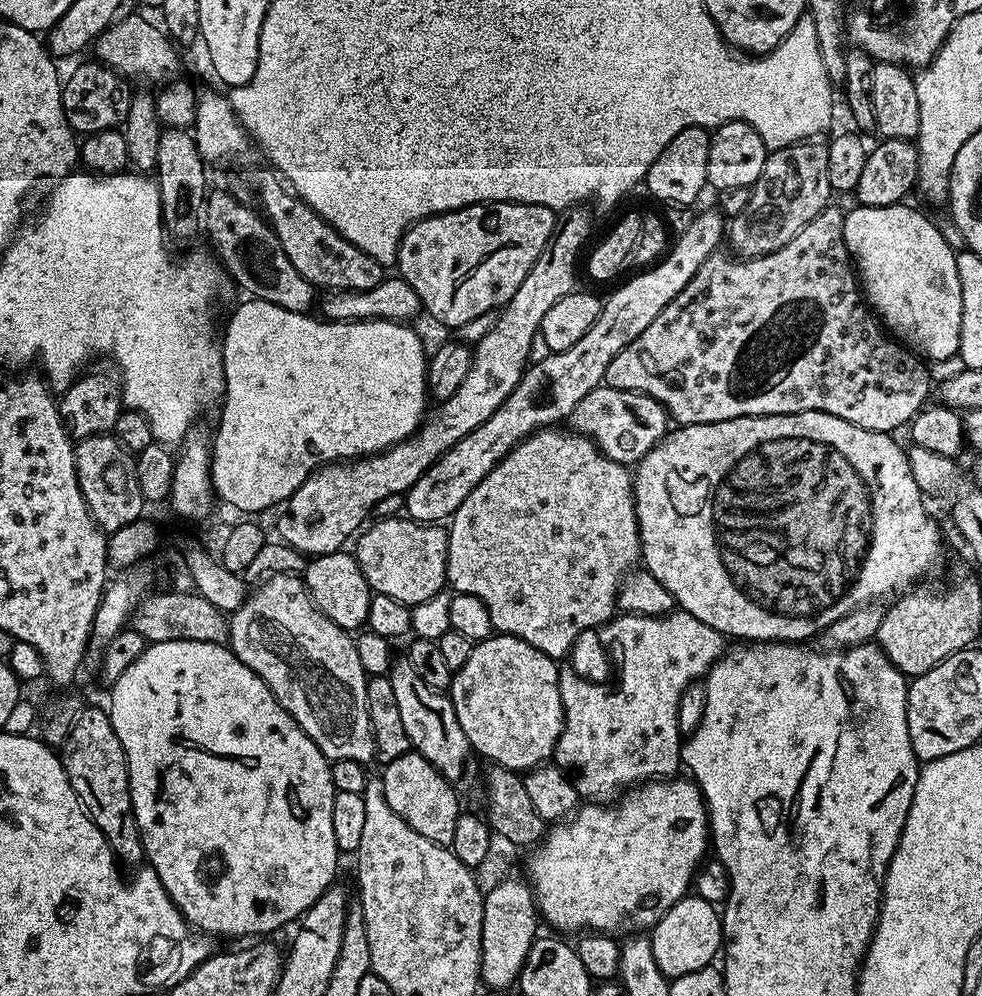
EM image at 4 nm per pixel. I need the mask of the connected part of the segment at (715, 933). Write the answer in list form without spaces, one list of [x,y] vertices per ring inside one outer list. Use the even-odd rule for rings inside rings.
[[[695,894],[683,896],[677,904],[660,921],[650,929],[650,939],[654,950],[654,962],[658,962],[658,970],[669,978],[682,974],[694,974],[694,970],[702,970],[717,959],[722,948],[722,916],[717,905],[706,902]]]

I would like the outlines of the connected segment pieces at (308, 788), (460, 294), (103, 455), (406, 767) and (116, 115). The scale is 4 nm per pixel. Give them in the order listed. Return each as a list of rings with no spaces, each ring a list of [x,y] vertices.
[[[179,640],[178,642],[148,644],[138,658],[138,662],[134,662],[134,666],[128,667],[126,674],[122,674],[122,678],[118,678],[115,684],[111,685],[110,692],[112,692],[112,705],[107,705],[106,711],[112,719],[114,734],[118,734],[118,742],[122,742],[122,750],[126,754],[128,781],[132,791],[132,805],[134,806],[136,821],[140,827],[140,837],[144,843],[144,854],[147,863],[156,871],[162,886],[166,890],[166,894],[176,903],[176,909],[184,915],[189,925],[195,931],[207,934],[212,938],[215,938],[215,936],[256,936],[252,938],[264,938],[267,937],[264,936],[267,932],[276,932],[279,928],[286,927],[291,920],[292,923],[299,921],[308,908],[314,906],[314,902],[318,902],[321,894],[327,888],[333,887],[335,881],[332,879],[336,876],[336,856],[338,857],[338,849],[334,842],[334,798],[337,791],[334,782],[330,778],[331,763],[324,757],[322,750],[318,750],[315,742],[298,726],[298,722],[294,722],[291,714],[280,705],[278,698],[266,686],[266,682],[262,682],[262,678],[258,678],[258,674],[254,674],[254,670],[247,668],[232,652],[231,647],[222,644],[211,644],[210,642],[186,642],[185,640]]]
[[[493,202],[490,204],[472,204],[468,208],[460,208],[457,212],[443,212],[441,216],[428,216],[425,220],[419,220],[408,229],[407,234],[400,240],[400,253],[396,255],[396,264],[400,272],[399,279],[407,282],[414,290],[414,294],[418,294],[421,309],[425,313],[429,312],[434,319],[440,324],[452,330],[459,330],[463,324],[478,318],[478,314],[486,314],[493,310],[499,309],[507,304],[510,298],[514,298],[514,294],[518,290],[518,286],[522,286],[522,282],[526,278],[526,274],[530,274],[530,270],[538,262],[538,254],[542,254],[542,250],[547,248],[549,240],[552,238],[552,231],[556,229],[557,213],[546,206],[538,206],[537,204],[509,204],[507,202]]]
[[[112,434],[85,436],[75,449],[78,486],[96,525],[111,534],[141,519],[145,515],[146,501],[138,486],[135,455],[122,447]]]
[[[415,750],[387,761],[383,767],[384,773],[379,779],[386,794],[386,802],[390,802],[390,810],[394,810],[394,814],[398,814],[398,818],[402,818],[410,830],[418,830],[422,838],[430,838],[430,842],[435,844],[451,846],[454,829],[458,827],[458,818],[462,815],[460,800],[456,797],[457,789],[452,783]]]
[[[99,62],[91,63],[78,65],[69,76],[66,76],[60,93],[68,125],[76,134],[91,134],[120,128],[127,118],[127,111],[130,110],[134,95],[133,89],[128,89],[129,81],[119,72]]]

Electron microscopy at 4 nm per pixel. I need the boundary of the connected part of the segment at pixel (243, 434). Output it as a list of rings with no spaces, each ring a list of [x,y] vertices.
[[[245,299],[245,304],[240,304],[232,312],[232,317],[228,320],[228,329],[224,332],[224,340],[222,339],[222,359],[224,362],[224,397],[222,405],[224,409],[220,412],[220,425],[216,428],[216,440],[211,441],[212,450],[212,491],[217,497],[220,496],[232,508],[237,508],[240,512],[264,512],[267,508],[272,508],[275,504],[283,505],[294,494],[294,490],[298,490],[298,486],[302,486],[302,482],[306,482],[306,478],[311,476],[317,468],[333,462],[351,462],[357,458],[372,456],[376,452],[384,452],[388,448],[392,448],[395,444],[400,444],[407,440],[413,432],[419,429],[422,421],[425,419],[424,403],[429,403],[430,393],[428,391],[428,361],[429,357],[424,356],[424,344],[420,341],[418,333],[404,322],[395,320],[349,320],[347,324],[334,324],[323,318],[317,318],[312,314],[302,312],[291,312],[290,310],[282,310],[282,306],[274,306],[265,300]]]

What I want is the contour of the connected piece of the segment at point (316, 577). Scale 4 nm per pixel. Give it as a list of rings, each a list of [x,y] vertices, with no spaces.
[[[341,550],[311,557],[307,563],[304,572],[302,571],[302,579],[310,598],[316,603],[316,609],[349,634],[363,629],[368,622],[374,593],[366,582],[355,555],[351,551]]]

